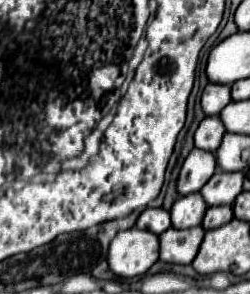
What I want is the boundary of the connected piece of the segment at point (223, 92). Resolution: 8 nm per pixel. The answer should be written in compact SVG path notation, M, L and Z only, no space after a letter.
M207 84L201 96L201 108L205 116L217 116L231 100L231 88L223 84Z

